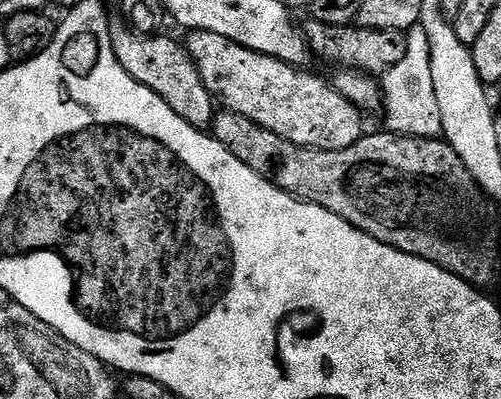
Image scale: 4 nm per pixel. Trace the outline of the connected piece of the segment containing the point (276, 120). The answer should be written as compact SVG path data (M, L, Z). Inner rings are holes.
M192 30L186 37L187 51L199 67L205 88L222 109L237 112L293 144L314 150L349 148L363 137L364 115L338 94L328 79L326 82L315 74L306 74L306 69L258 54L213 32Z

